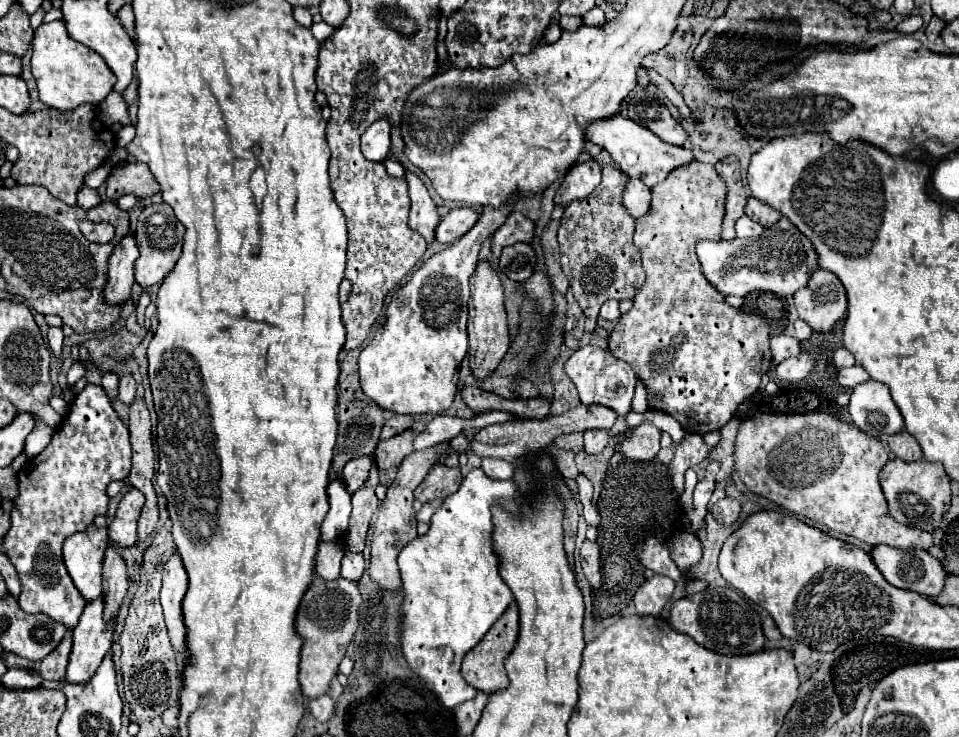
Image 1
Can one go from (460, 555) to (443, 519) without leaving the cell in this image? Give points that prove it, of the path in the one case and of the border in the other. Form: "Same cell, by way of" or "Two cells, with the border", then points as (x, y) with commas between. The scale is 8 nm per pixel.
Same cell, by way of (471, 537)

